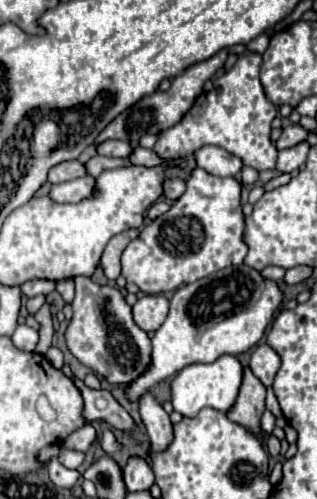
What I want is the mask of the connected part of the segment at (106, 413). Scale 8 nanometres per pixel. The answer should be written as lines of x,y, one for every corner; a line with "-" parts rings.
63,365
61,371
73,379
75,387
81,391
83,395
83,401
85,401
85,407
83,407
83,419
87,425
95,423
95,421
105,421
107,425
115,427
115,429
121,429
121,431
131,431
133,429
133,419
131,415
113,399
113,395
105,389
105,391
97,391
97,389
91,389
87,387
81,379
77,379
71,371
69,365

